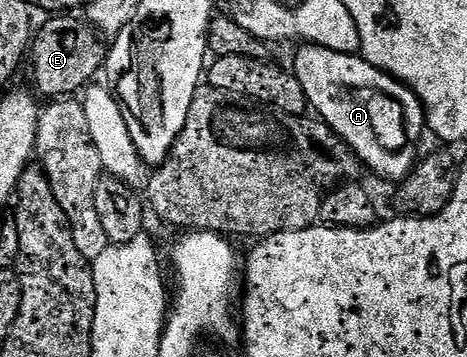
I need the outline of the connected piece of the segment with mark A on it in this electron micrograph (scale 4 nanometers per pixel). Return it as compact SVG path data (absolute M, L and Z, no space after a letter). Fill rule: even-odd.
M302 43L293 60L291 71L297 77L299 86L303 86L308 107L313 108L316 115L329 127L347 146L357 155L366 169L370 168L377 176L385 180L400 182L413 170L414 164L418 163L419 151L417 143L421 135L426 135L427 125L425 122L425 108L421 105L421 99L401 83L394 76L388 76L383 70L371 66L365 57L352 52L336 52L327 50L318 44Z

